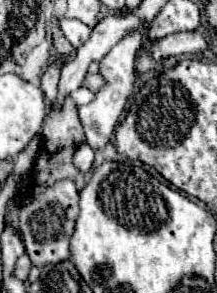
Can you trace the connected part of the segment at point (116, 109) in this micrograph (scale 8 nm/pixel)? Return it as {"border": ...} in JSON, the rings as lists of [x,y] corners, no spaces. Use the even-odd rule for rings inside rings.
{"border":[[[133,31],[131,35],[123,37],[107,55],[105,59],[101,61],[101,75],[105,77],[107,85],[101,87],[95,95],[95,99],[85,105],[85,107],[79,107],[79,119],[83,123],[83,129],[85,129],[85,137],[87,137],[87,143],[93,147],[93,149],[101,149],[107,145],[107,141],[113,137],[113,131],[115,131],[115,125],[119,121],[119,115],[123,113],[125,109],[125,103],[127,99],[131,97],[133,93],[133,81],[135,81],[135,63],[137,63],[137,49],[141,45],[141,37],[143,37],[143,31]]]}

